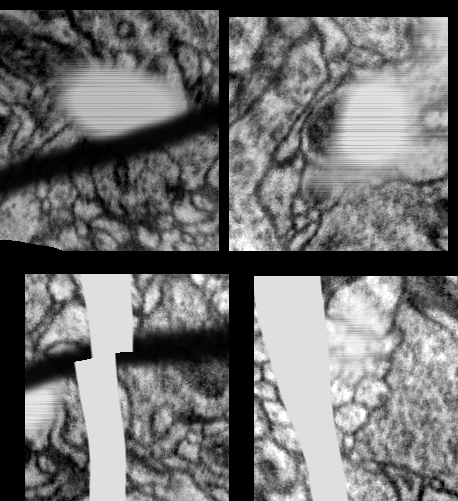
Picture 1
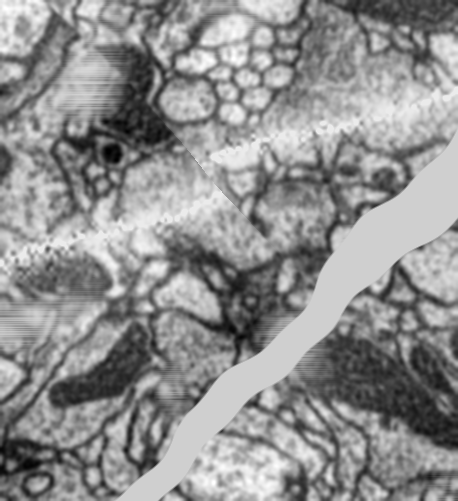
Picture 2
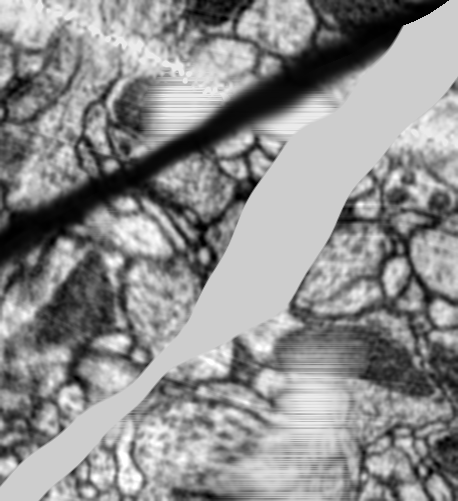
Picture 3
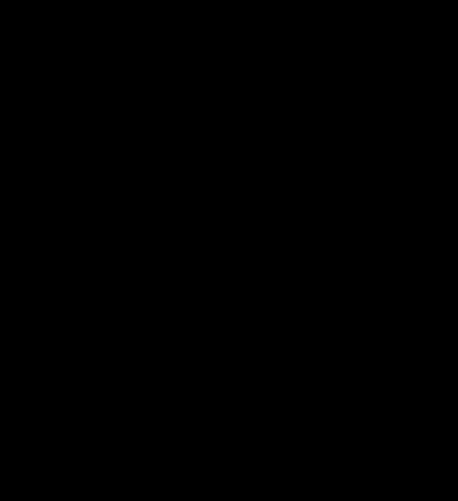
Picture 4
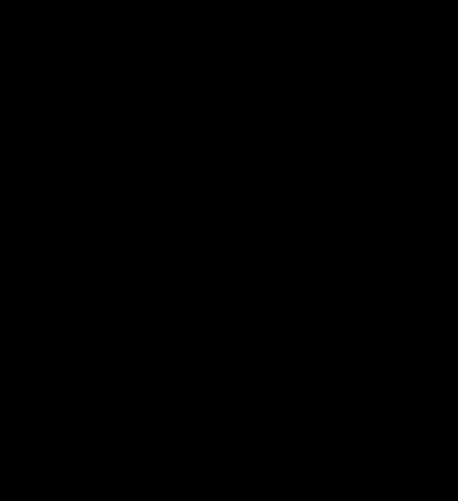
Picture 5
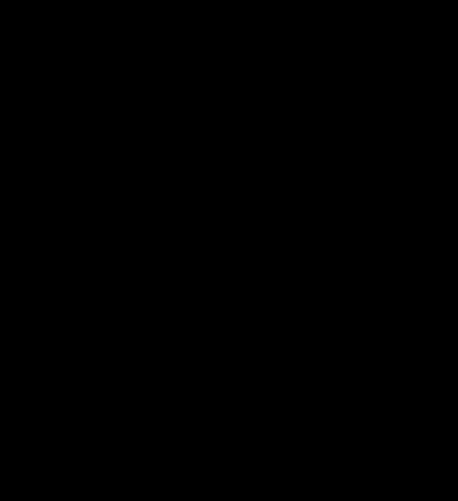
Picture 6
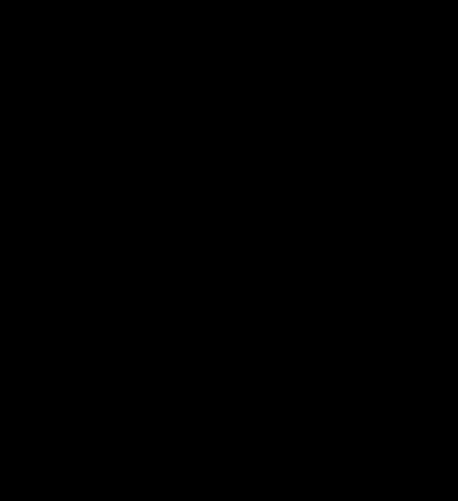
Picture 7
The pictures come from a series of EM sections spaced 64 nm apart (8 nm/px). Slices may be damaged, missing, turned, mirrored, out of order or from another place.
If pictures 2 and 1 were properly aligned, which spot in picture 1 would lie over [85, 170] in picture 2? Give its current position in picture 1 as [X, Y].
[287, 212]

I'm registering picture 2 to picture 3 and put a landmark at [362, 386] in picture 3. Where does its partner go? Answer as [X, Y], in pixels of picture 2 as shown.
[383, 423]

